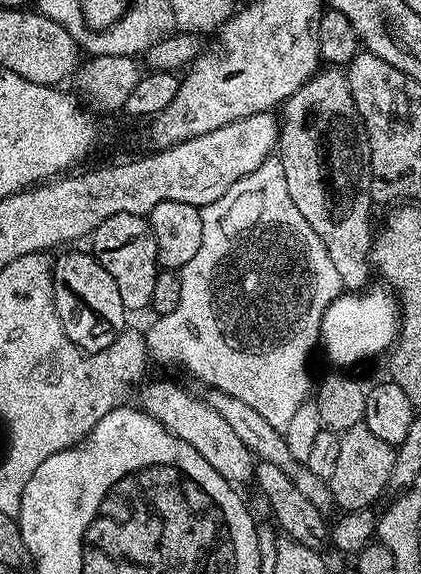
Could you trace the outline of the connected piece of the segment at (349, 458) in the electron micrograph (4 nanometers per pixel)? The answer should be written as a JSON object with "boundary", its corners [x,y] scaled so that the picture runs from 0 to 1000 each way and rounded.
{"boundary":[[[850,740],[848,744],[829,744],[829,751],[819,751],[810,756],[810,787],[805,787],[805,794],[800,798],[800,807],[791,814],[791,828],[786,829],[786,836],[781,840],[781,850],[786,855],[786,871],[800,882],[808,880],[808,889],[831,890],[836,887],[876,887],[884,885],[893,876],[891,871],[898,869],[900,864],[907,862],[910,857],[922,857],[924,847],[929,843],[929,829],[933,828],[933,807],[938,805],[938,786],[941,777],[926,775],[924,772],[914,772],[914,765],[905,765],[895,758],[886,758],[886,751],[876,751],[876,744],[872,740]]]}

